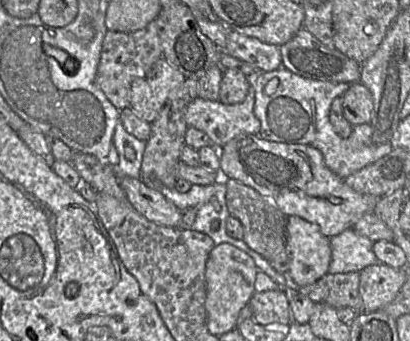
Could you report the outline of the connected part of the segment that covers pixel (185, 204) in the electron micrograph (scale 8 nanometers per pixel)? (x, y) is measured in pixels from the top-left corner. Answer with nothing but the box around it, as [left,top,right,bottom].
[159,182,221,211]

